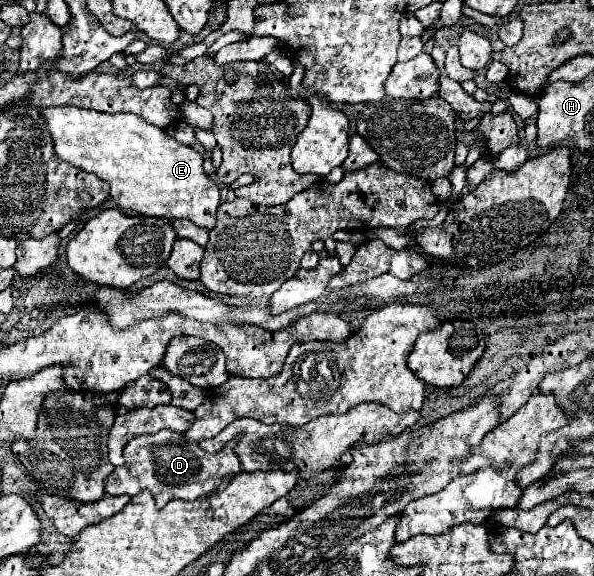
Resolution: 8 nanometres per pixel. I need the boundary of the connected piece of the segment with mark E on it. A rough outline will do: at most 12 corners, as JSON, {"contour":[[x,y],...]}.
{"contour":[[54,106],[54,152],[144,216],[214,228],[202,156],[136,114]]}

